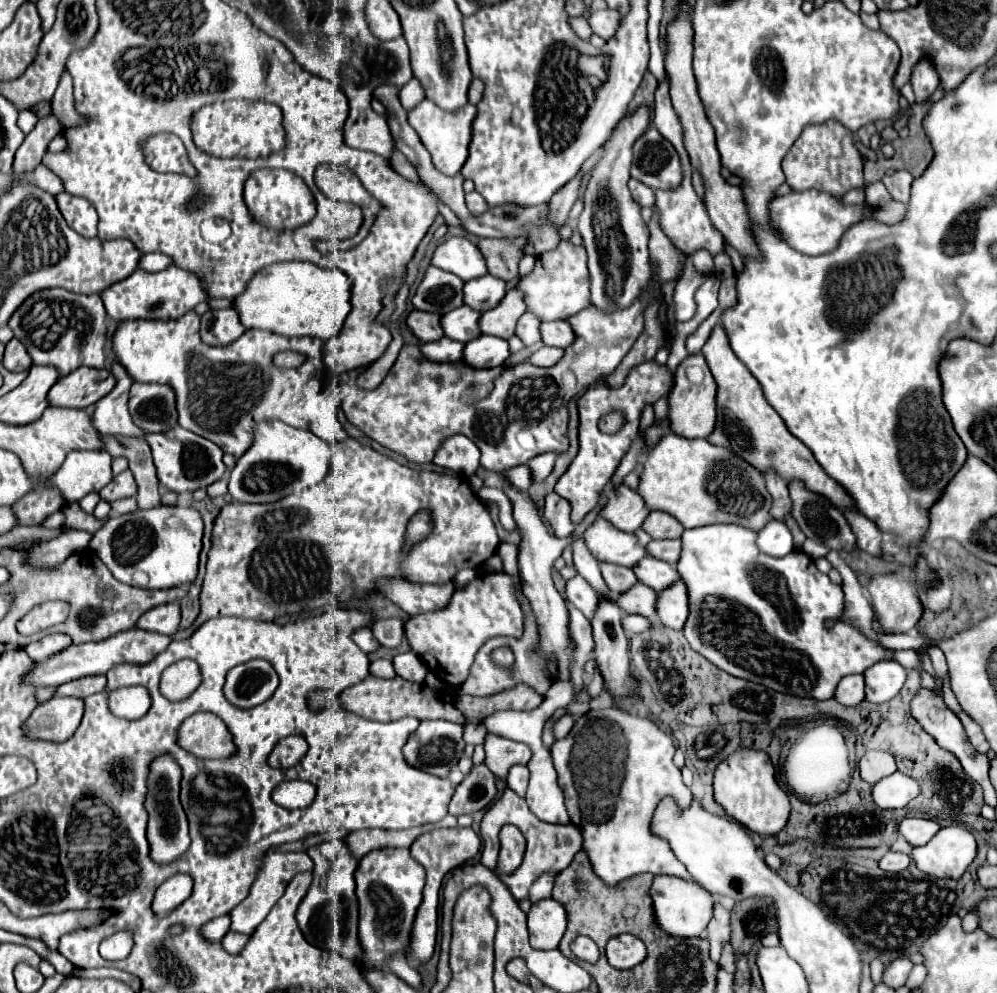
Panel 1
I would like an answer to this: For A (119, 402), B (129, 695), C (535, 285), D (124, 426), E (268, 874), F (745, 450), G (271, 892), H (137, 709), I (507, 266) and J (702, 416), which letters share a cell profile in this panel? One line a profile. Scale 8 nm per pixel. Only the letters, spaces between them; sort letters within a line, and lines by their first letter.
A D
B H
C
E G
F
I
J

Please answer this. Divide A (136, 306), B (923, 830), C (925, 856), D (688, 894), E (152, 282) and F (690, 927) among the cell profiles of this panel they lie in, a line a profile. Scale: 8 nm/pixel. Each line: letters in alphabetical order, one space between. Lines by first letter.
A E
B
C
D F

